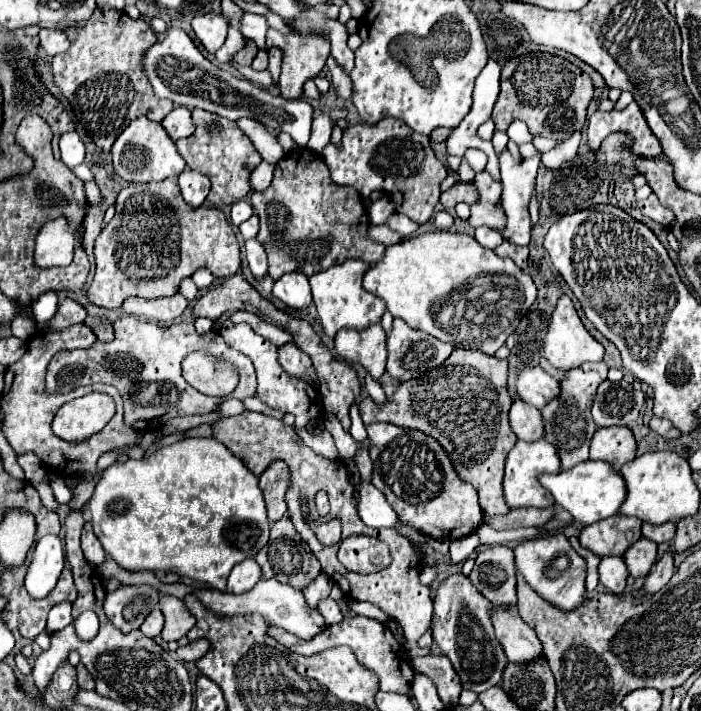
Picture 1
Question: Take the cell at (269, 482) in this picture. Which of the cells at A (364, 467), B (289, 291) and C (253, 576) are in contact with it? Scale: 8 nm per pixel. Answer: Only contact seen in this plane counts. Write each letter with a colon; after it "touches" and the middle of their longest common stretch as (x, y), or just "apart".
A: apart
B: apart
C: apart

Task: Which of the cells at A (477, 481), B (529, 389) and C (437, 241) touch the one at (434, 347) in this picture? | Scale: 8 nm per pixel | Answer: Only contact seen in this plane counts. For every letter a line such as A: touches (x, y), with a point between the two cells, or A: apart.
A: touches (429, 370)
B: apart
C: touches (425, 331)

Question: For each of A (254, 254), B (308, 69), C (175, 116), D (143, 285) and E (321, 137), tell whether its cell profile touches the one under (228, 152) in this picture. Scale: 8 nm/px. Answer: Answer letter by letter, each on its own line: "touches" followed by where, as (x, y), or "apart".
A: apart
B: apart
C: touches (192, 124)
D: touches (213, 206)
E: apart

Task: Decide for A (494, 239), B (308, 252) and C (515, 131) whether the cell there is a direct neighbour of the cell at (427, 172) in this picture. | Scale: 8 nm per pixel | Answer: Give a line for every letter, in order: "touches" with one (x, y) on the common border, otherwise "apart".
A: apart
B: touches (335, 181)
C: apart

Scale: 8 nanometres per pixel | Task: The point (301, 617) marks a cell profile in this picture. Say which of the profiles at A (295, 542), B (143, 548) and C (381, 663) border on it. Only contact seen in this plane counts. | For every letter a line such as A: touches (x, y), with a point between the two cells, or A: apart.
A: touches (283, 582)
B: touches (217, 589)
C: touches (296, 635)

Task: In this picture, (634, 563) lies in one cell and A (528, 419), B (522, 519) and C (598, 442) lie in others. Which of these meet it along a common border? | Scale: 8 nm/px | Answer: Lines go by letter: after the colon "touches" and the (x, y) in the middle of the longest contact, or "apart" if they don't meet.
A: apart
B: apart
C: apart

